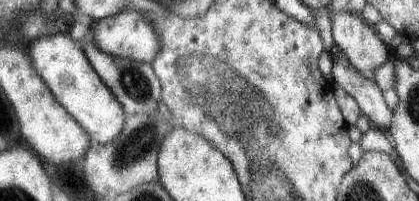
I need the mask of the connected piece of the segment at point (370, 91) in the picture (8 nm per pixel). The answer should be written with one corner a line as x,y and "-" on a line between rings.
334,55
331,56
334,65
333,82
342,87
356,101
360,112
368,117
371,126
387,131
392,123
393,111
387,107
378,85
373,80
362,76
352,68
352,65
345,61
338,61

